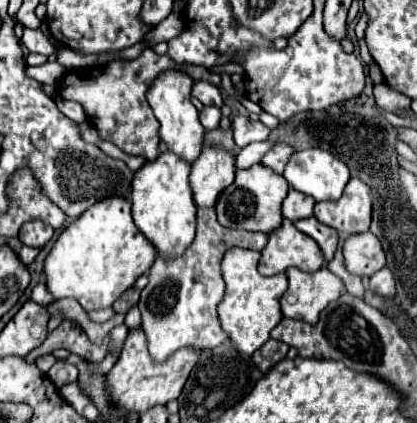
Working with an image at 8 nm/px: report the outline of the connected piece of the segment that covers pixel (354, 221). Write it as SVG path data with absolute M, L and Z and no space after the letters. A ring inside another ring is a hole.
M352 178L340 200L336 202L318 202L314 208L314 216L338 232L346 234L358 234L368 232L372 222L372 194L370 188L358 180Z

